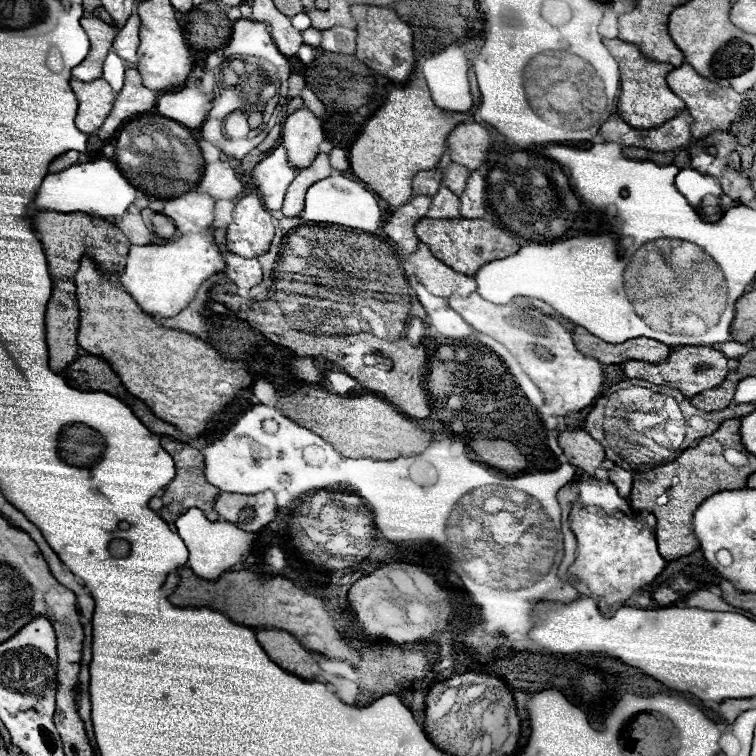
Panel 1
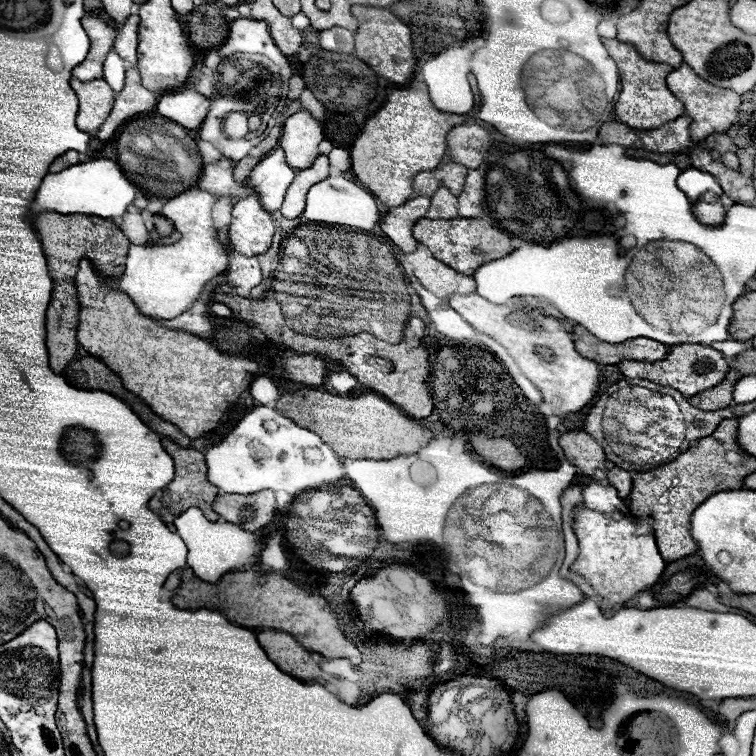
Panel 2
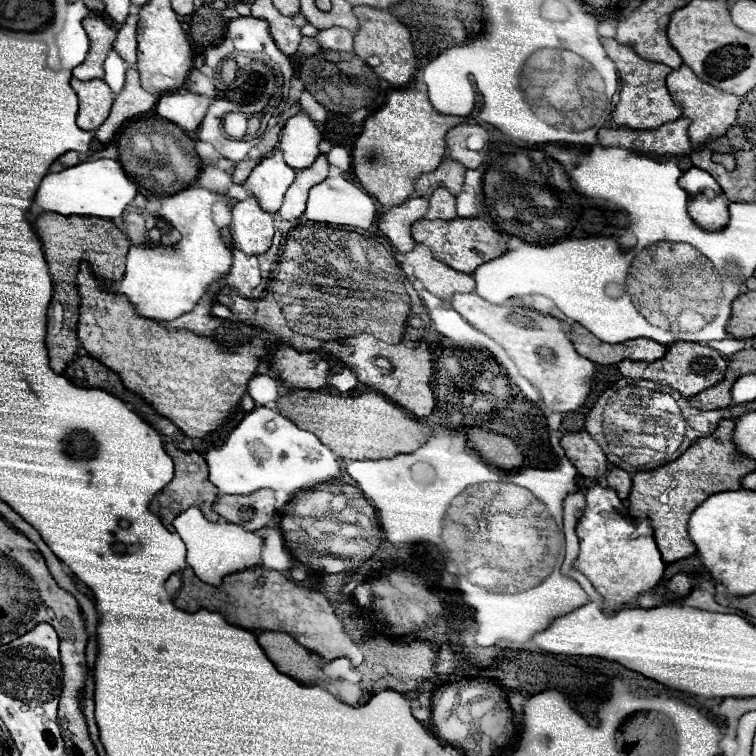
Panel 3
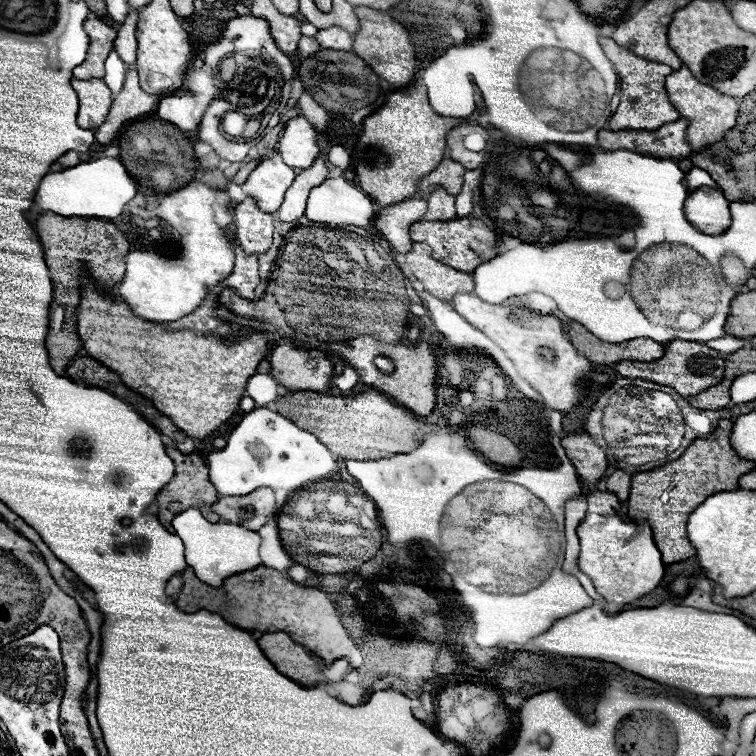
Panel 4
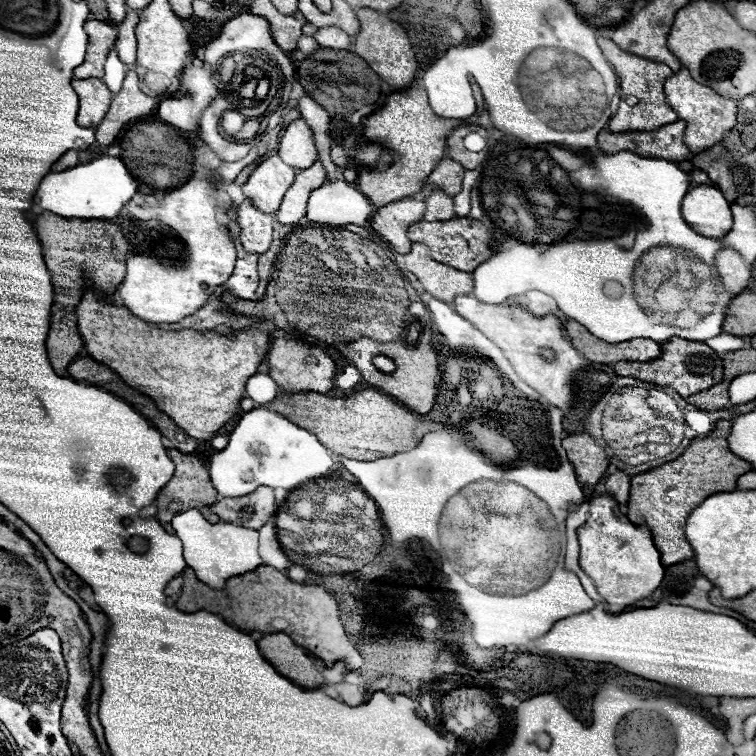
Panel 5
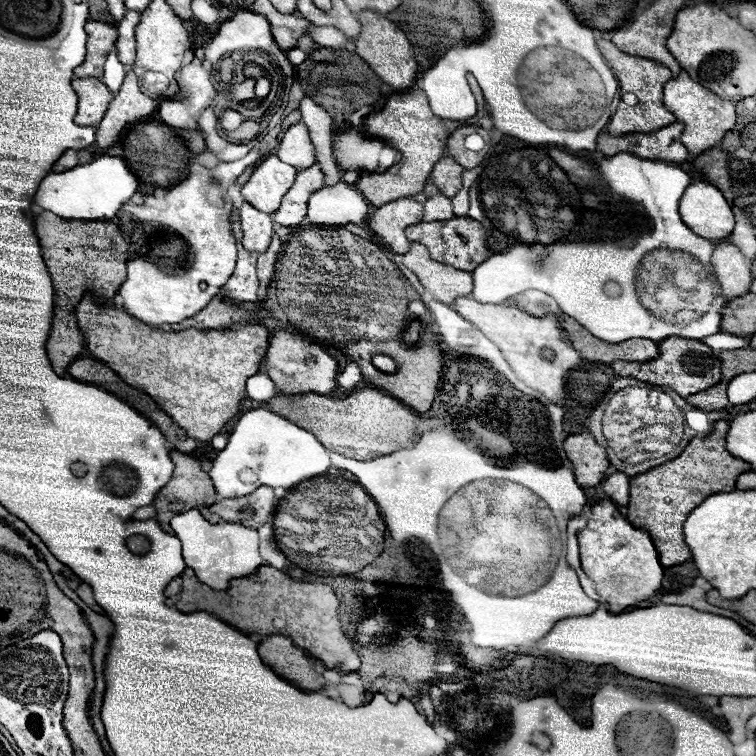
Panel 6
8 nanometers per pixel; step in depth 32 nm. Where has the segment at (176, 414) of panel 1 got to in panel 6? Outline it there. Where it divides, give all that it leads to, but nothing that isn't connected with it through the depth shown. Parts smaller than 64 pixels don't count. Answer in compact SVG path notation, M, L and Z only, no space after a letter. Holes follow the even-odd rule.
M84 294L76 306L76 316L90 354L118 372L126 384L152 396L188 436L202 442L212 440L240 412L246 398L246 380L258 374L270 342L270 332L260 324L226 332L164 332L136 320L122 308L102 306L92 294Z

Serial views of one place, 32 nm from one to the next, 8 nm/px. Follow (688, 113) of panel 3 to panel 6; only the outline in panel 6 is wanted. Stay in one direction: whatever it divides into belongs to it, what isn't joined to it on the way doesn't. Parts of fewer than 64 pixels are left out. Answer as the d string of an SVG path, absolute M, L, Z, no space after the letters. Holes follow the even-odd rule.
M684 70L676 78L670 78L664 86L664 104L674 110L678 122L684 122L686 128L682 132L682 142L692 156L698 156L718 144L724 134L736 124L736 104L716 96L712 90L706 90L704 86L694 82Z

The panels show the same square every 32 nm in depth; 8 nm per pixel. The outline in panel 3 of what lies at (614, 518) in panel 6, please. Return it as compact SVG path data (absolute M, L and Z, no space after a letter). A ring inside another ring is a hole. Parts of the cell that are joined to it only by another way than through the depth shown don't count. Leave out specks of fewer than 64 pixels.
M598 484L586 488L586 508L578 518L576 534L580 538L580 556L574 568L592 582L606 602L626 604L638 594L652 590L662 578L666 564L660 558L654 536L640 528L640 520L628 516L616 490L600 488Z

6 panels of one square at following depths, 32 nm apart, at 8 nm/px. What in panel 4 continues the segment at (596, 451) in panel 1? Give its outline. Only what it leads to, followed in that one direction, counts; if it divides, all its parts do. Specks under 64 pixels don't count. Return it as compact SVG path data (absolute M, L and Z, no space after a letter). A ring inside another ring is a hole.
M586 432L570 434L570 436L562 438L562 446L566 450L566 456L576 466L576 472L582 480L598 482L604 476L604 472L608 468L608 460L606 460L604 448L600 448L590 438L590 434L586 434Z

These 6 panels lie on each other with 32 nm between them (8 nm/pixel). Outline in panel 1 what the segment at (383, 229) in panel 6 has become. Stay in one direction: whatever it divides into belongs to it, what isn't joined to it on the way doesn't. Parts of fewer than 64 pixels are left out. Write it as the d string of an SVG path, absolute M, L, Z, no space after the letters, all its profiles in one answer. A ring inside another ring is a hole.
M416 196L408 204L404 204L400 210L392 212L392 216L386 220L386 224L384 224L386 234L404 252L418 250L420 240L414 234L414 226L426 216L430 204L432 204L432 198L430 196Z

